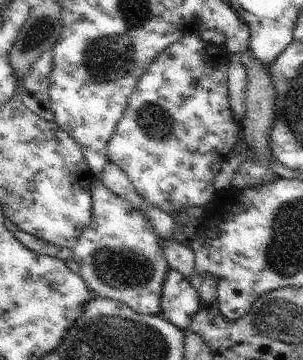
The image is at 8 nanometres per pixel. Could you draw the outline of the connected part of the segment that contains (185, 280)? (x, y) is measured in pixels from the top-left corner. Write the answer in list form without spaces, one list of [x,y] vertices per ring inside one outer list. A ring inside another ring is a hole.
[[[172,268],[164,288],[161,316],[184,331],[189,331],[201,306],[200,289],[191,284],[188,275]]]

